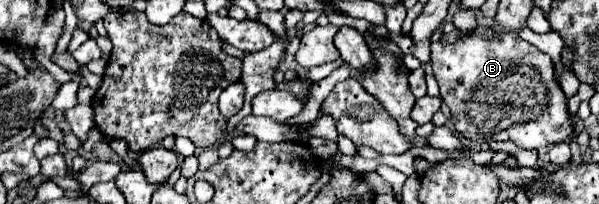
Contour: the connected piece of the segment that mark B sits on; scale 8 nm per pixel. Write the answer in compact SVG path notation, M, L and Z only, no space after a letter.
M497 29L501 39L485 41L477 35L463 37L451 45L431 43L431 65L435 79L441 89L441 97L445 105L453 113L455 129L467 139L497 139L497 141L513 141L523 149L539 149L553 143L569 143L571 141L571 119L567 113L567 99L559 85L553 85L553 61L547 53L539 51L535 45L523 41L517 33L505 33Z

